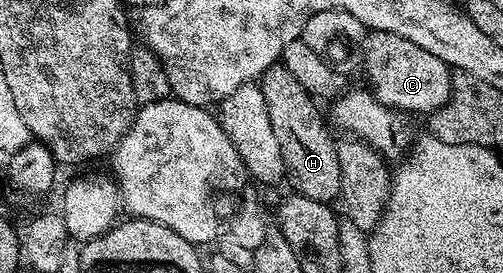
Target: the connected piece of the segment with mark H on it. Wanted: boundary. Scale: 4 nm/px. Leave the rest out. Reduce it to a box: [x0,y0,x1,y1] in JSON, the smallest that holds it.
[260,64,342,203]

